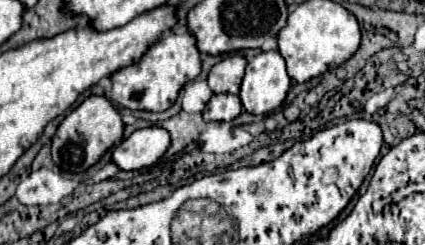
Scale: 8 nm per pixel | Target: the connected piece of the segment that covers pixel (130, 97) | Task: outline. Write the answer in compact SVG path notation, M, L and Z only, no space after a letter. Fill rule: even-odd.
M166 33L140 57L140 61L112 73L112 99L126 109L166 111L170 105L174 105L182 85L200 75L200 69L202 63L194 37L190 33Z

